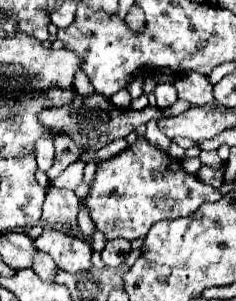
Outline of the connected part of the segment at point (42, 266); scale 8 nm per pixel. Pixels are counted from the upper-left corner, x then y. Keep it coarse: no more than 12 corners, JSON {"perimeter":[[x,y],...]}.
{"perimeter":[[46,253],[34,255],[32,269],[42,281],[50,281],[54,263]]}

